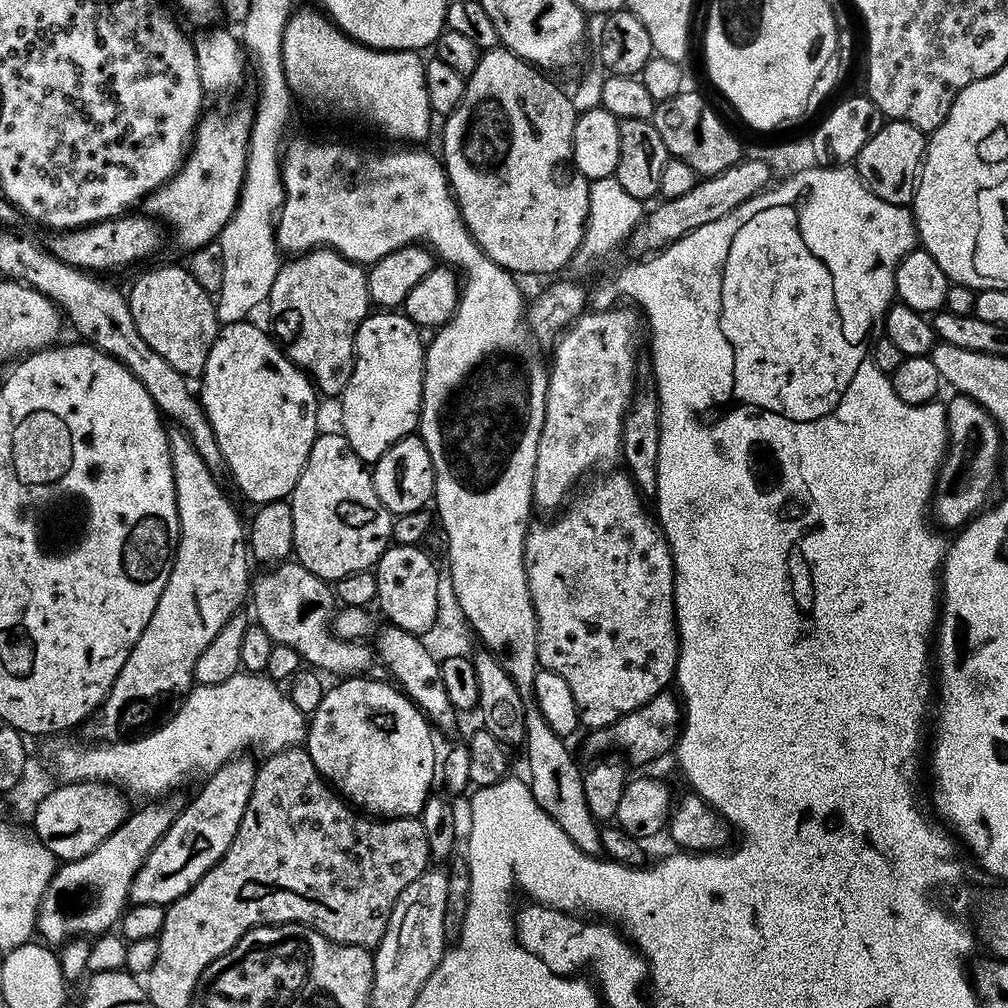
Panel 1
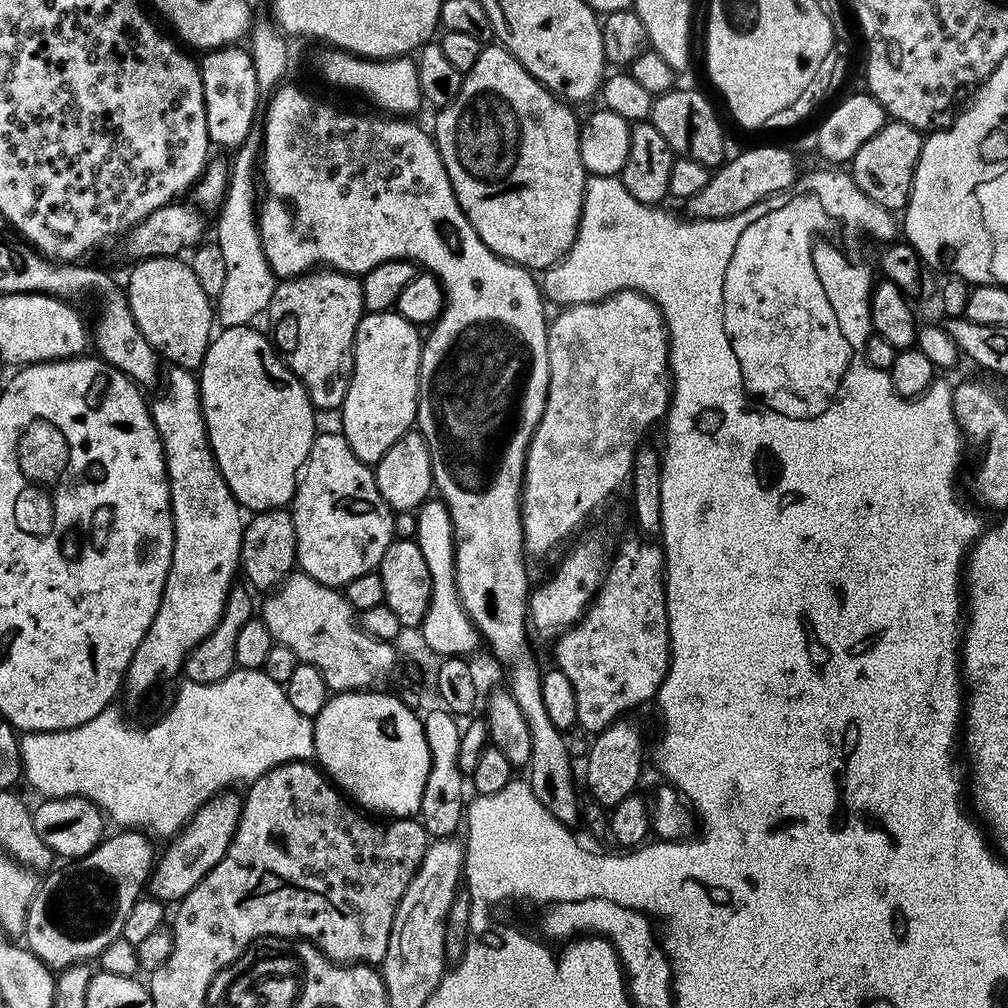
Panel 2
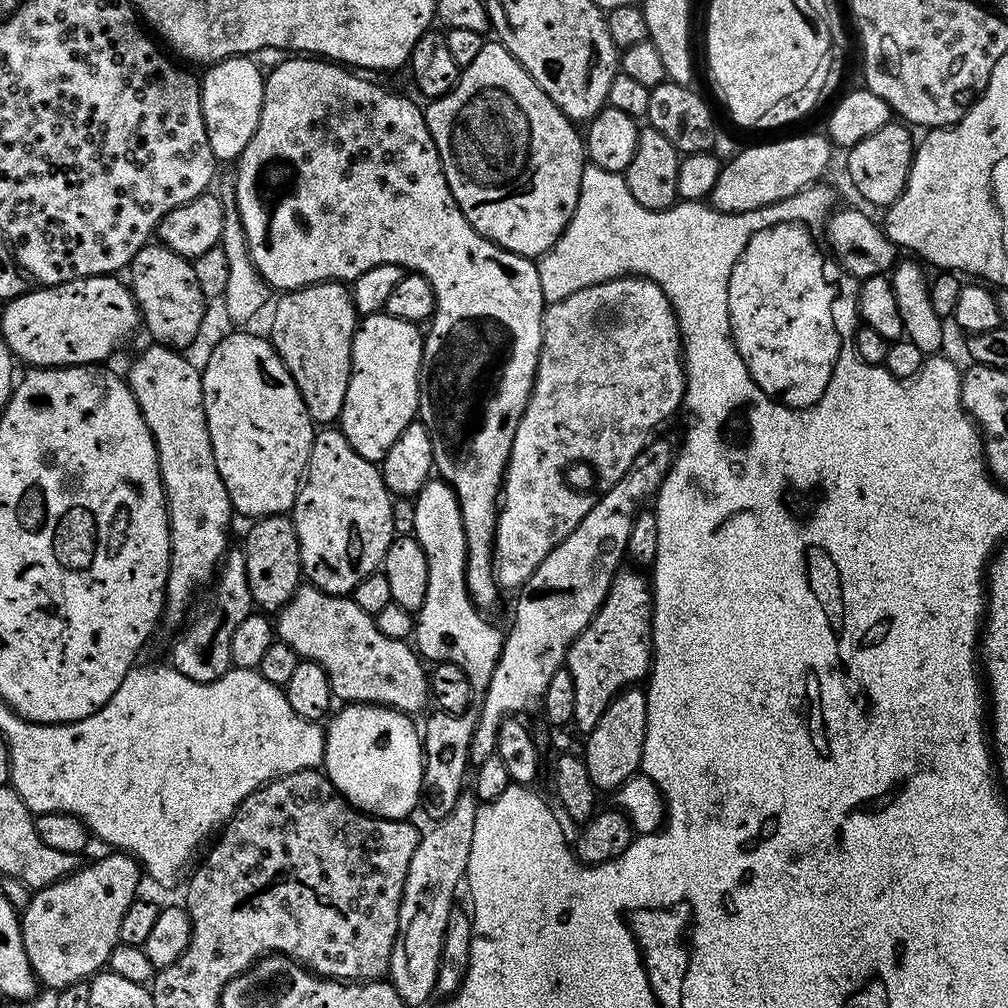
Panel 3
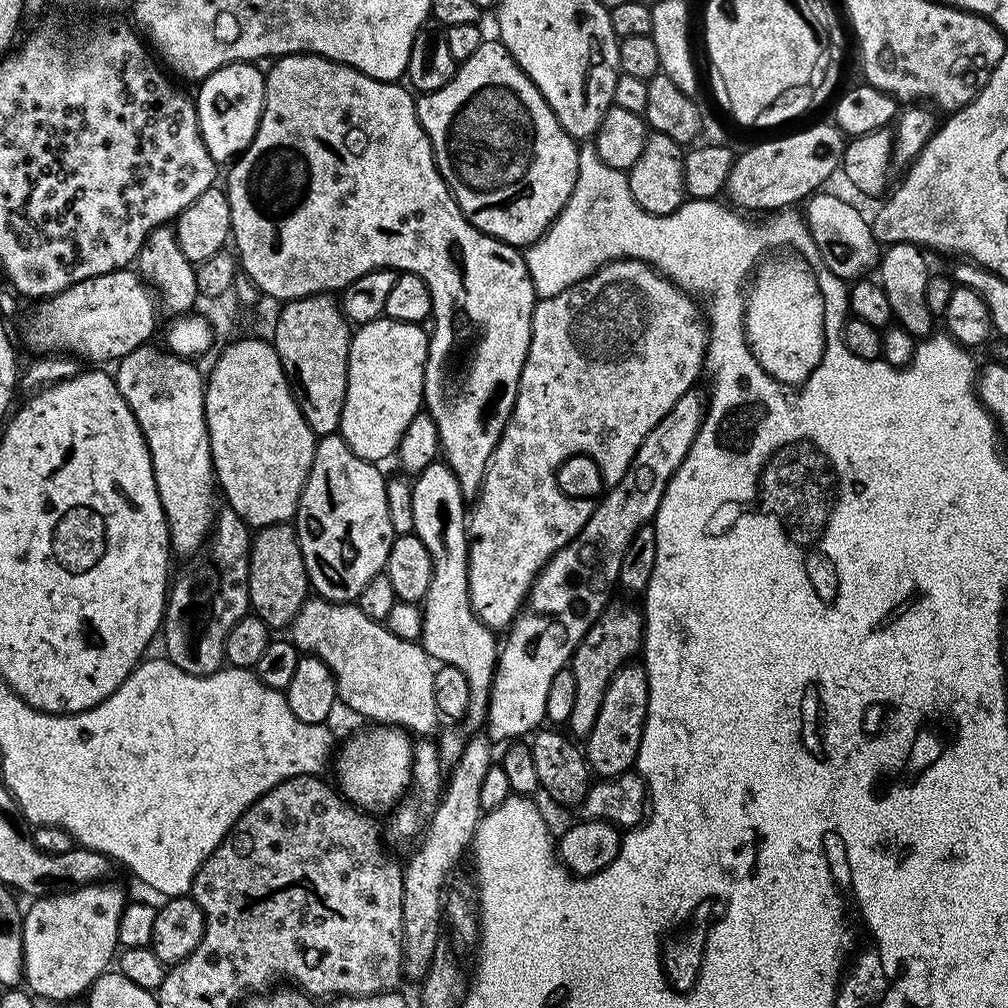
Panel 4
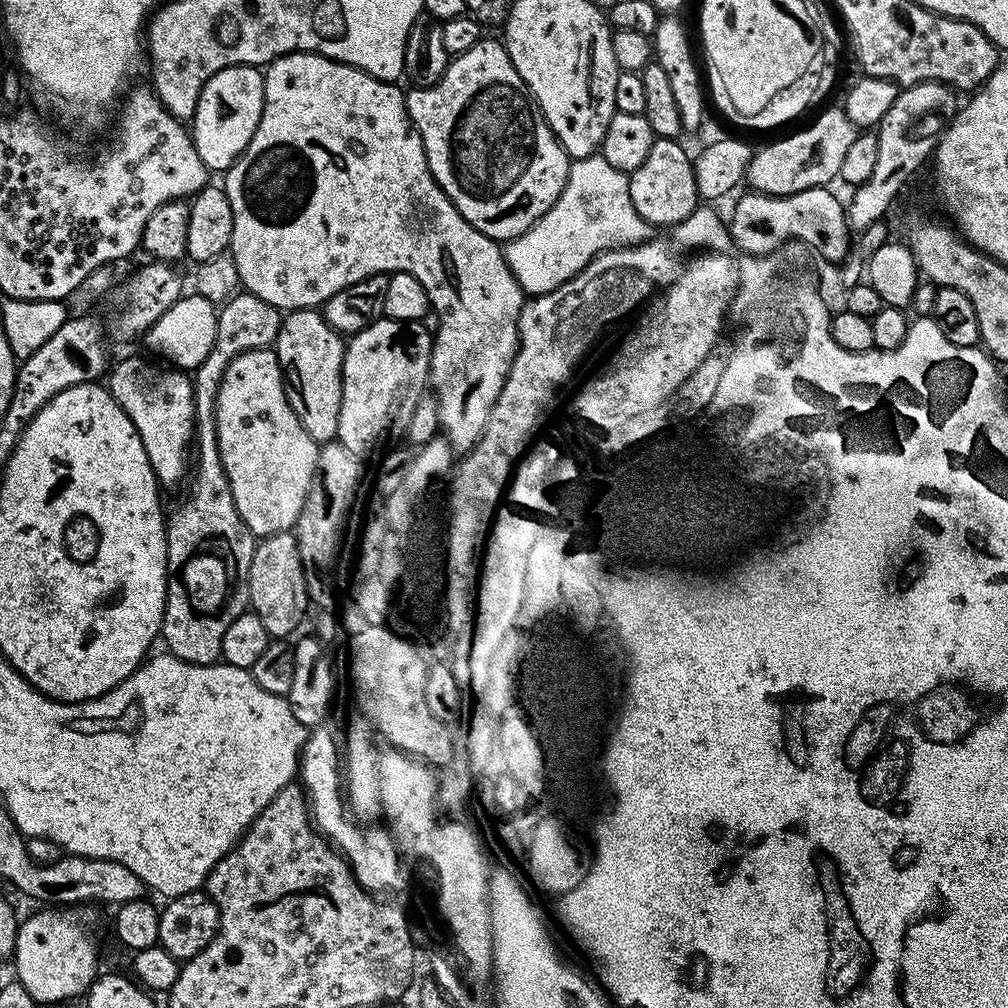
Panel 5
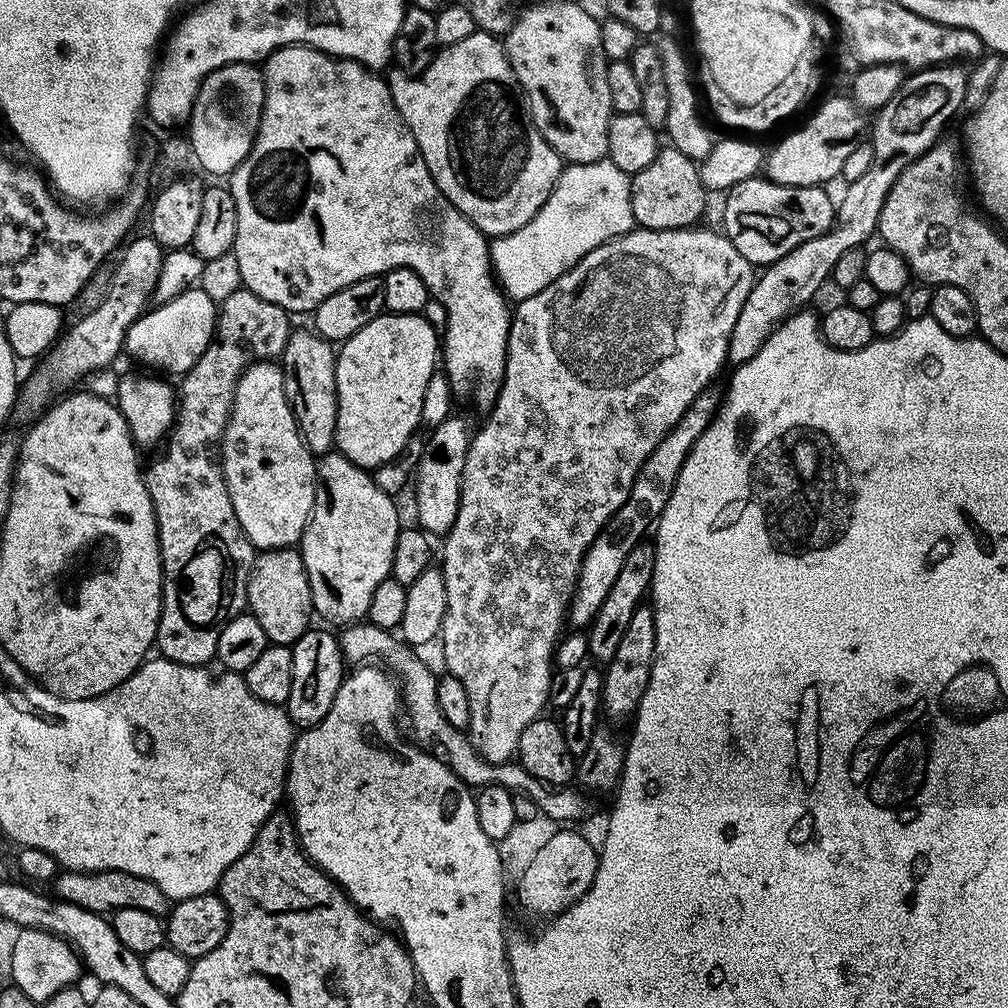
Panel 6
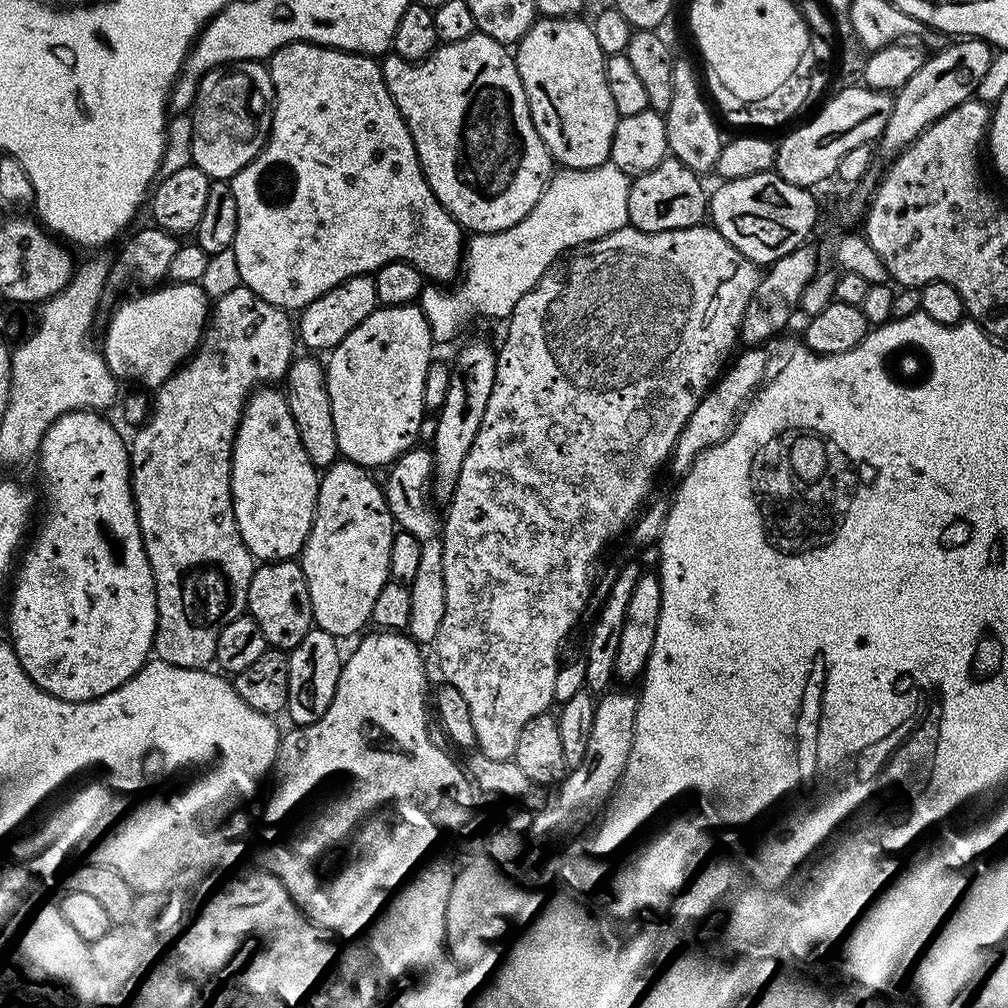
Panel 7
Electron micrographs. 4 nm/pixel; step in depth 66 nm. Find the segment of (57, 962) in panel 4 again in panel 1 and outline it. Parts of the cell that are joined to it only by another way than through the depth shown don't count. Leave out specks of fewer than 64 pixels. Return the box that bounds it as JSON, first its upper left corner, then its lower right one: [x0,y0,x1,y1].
[36,794,185,946]

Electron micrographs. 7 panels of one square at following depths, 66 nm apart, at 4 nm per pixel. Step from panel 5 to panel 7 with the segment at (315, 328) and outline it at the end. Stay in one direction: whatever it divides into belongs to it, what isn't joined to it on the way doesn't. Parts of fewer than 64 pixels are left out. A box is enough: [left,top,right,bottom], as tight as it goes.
[286,359,341,470]

